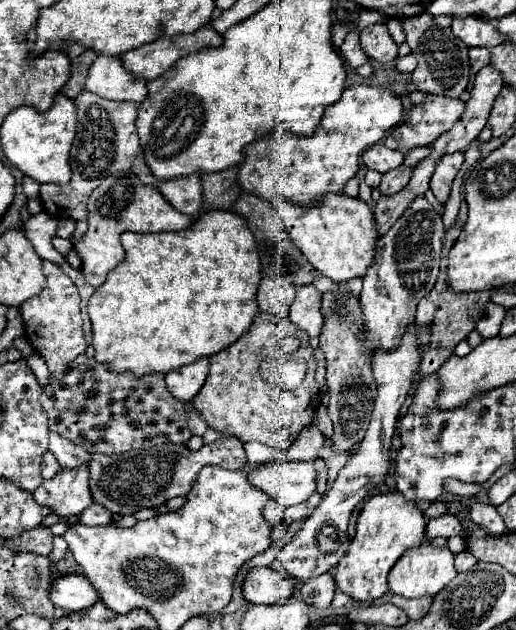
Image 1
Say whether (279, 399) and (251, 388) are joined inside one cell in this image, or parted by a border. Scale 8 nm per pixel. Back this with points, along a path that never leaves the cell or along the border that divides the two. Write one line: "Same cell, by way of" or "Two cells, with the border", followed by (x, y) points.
Same cell, by way of (274, 395)

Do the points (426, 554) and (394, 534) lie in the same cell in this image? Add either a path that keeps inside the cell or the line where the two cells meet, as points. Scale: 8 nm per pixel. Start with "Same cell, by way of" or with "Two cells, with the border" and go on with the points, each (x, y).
Two cells, with the border (389, 591), (388, 576), (394, 564), (404, 555), (404, 552), (417, 548), (426, 542)

